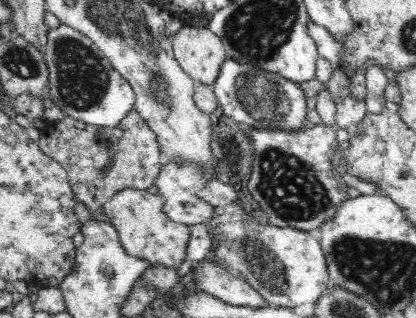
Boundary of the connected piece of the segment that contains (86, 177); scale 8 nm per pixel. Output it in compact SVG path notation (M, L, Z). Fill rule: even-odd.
M135 108L113 127L95 127L65 115L44 127L37 143L66 169L75 201L89 208L92 219L98 222L110 222L104 211L106 202L126 188L145 190L152 186L161 167L156 133Z

